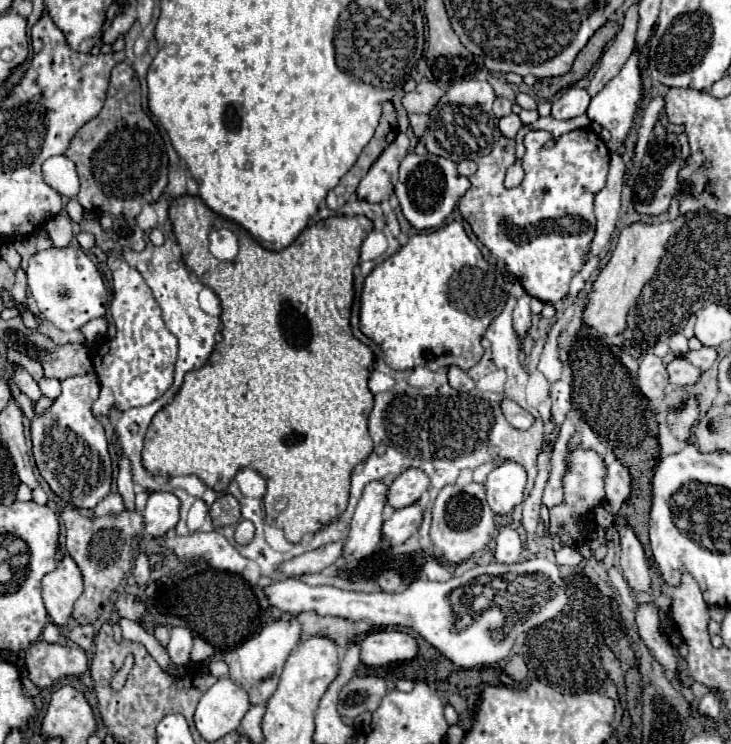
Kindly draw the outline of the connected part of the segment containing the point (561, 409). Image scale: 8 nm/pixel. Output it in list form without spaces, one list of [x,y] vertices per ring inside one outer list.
[[[563,378],[556,382],[551,388],[552,399],[552,419],[559,426],[563,424],[566,414],[572,408],[571,403],[571,382],[567,378]]]

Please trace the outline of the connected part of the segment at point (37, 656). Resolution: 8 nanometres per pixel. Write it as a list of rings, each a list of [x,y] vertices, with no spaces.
[[[44,640],[32,644],[26,652],[28,678],[38,688],[48,688],[62,676],[80,676],[88,668],[88,660],[82,648],[70,648],[62,644],[48,644]]]

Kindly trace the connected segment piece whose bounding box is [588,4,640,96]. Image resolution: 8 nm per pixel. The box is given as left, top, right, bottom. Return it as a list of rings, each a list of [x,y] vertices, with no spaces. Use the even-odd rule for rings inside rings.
[[[632,4],[624,16],[624,24],[622,30],[616,34],[616,38],[610,42],[610,48],[604,50],[600,66],[590,82],[588,94],[596,96],[614,76],[618,76],[618,72],[622,70],[624,62],[628,60],[628,56],[634,50],[634,36],[636,36],[636,26],[638,26],[638,4]]]

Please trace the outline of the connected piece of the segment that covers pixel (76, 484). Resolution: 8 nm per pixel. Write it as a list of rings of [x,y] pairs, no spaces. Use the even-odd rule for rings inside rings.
[[[92,370],[88,376],[66,378],[62,394],[44,410],[44,414],[36,412],[34,402],[28,396],[18,398],[24,416],[30,420],[32,452],[40,476],[50,484],[56,496],[76,508],[94,508],[110,492],[112,482],[112,462],[104,426],[92,414],[92,404],[98,400],[98,394],[100,384]]]

